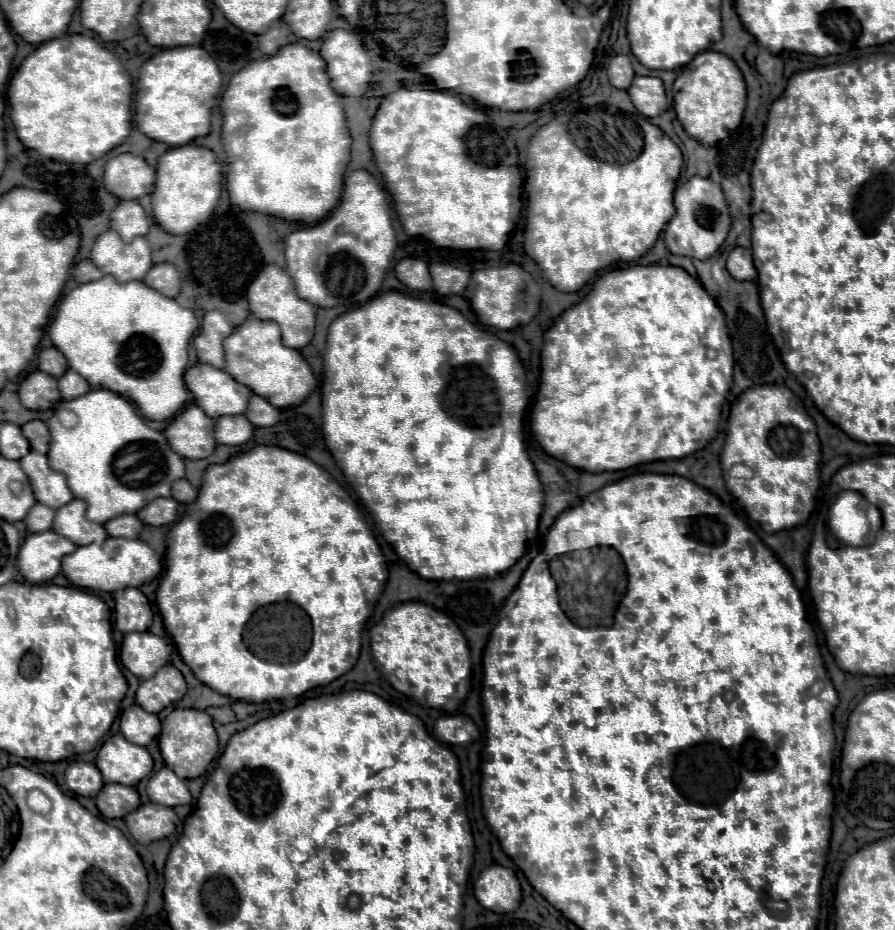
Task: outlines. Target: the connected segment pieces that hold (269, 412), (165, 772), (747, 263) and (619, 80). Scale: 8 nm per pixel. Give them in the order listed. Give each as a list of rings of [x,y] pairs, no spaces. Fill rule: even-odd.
[[[252,394],[252,396],[250,396],[248,410],[246,410],[246,418],[248,418],[254,426],[268,428],[268,426],[278,424],[278,420],[280,420],[280,410],[278,410],[276,406],[272,406],[266,398],[260,398],[260,396]]]
[[[166,766],[148,780],[146,792],[152,802],[162,804],[162,806],[178,806],[178,804],[188,804],[192,800],[186,780],[178,778]]]
[[[734,248],[728,256],[726,268],[728,268],[730,276],[738,282],[756,280],[756,268],[752,264],[752,252],[748,248]]]
[[[624,54],[614,56],[610,66],[608,66],[608,78],[610,78],[612,86],[626,90],[630,86],[632,78],[634,78],[634,68],[632,68],[630,58],[624,56]]]

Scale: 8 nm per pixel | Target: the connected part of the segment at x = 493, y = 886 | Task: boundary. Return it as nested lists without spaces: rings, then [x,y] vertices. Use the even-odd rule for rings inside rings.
[[[492,864],[476,878],[474,896],[484,908],[504,914],[514,912],[520,906],[522,890],[512,868]]]

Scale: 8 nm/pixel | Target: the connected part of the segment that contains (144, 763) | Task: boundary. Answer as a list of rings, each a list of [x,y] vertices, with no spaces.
[[[114,734],[102,744],[96,766],[104,782],[136,786],[152,774],[152,756],[144,746],[128,742],[122,734]]]

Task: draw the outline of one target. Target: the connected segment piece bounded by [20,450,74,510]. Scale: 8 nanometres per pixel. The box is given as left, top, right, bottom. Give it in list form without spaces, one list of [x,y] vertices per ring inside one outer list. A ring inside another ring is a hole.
[[[30,450],[22,460],[20,460],[22,470],[28,474],[30,486],[34,490],[34,496],[40,504],[52,506],[54,510],[68,504],[74,496],[68,490],[64,474],[52,470],[48,466],[48,458],[36,450]]]

